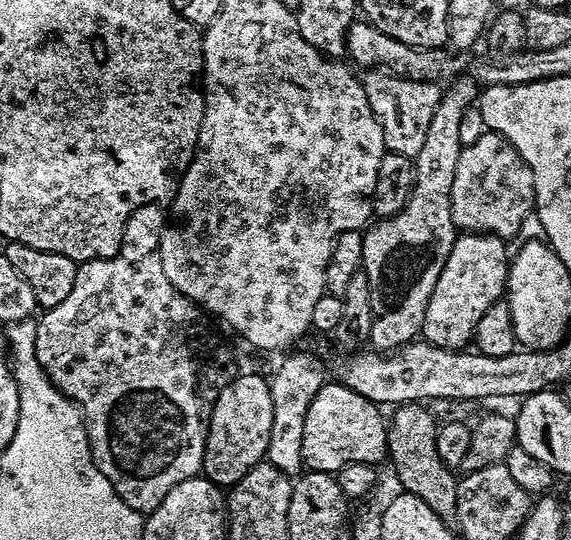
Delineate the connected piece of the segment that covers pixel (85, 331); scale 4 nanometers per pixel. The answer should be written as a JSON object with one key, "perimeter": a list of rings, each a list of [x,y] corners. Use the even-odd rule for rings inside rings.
{"perimeter":[[[147,204],[139,206],[126,220],[123,230],[122,245],[118,253],[111,258],[86,260],[78,263],[74,286],[67,298],[63,299],[54,308],[46,308],[40,313],[37,320],[37,333],[35,334],[35,364],[45,371],[48,382],[54,389],[62,392],[67,399],[72,400],[81,410],[81,418],[85,422],[85,433],[89,435],[89,450],[98,469],[110,480],[111,486],[118,492],[119,498],[131,508],[143,515],[149,515],[158,508],[159,503],[167,496],[167,491],[174,488],[179,482],[202,473],[204,452],[208,427],[212,418],[212,408],[221,393],[221,389],[229,385],[239,374],[230,350],[223,344],[219,345],[217,352],[210,342],[209,321],[201,308],[191,299],[177,290],[167,279],[161,261],[160,236],[167,225],[167,212],[160,204]],[[139,243],[151,244],[151,256],[139,256]],[[217,363],[217,376],[211,367],[202,368],[201,364]]]}

